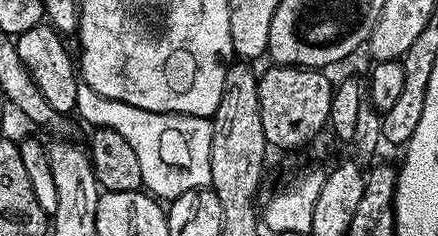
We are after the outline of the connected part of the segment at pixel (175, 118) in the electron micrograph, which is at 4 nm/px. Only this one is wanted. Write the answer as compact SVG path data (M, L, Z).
M84 82L78 83L77 86L75 112L76 115L81 115L89 126L110 128L123 134L123 138L131 142L143 170L143 185L154 197L171 202L179 194L187 194L187 190L209 187L213 126L206 117L139 110L139 106L127 106L127 102L103 98L103 94L91 90L91 86Z

